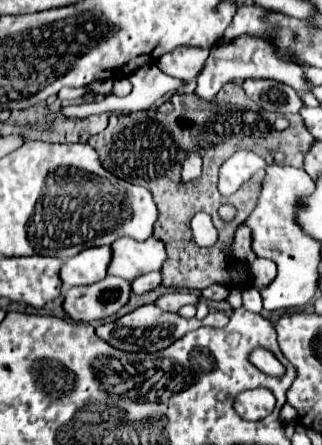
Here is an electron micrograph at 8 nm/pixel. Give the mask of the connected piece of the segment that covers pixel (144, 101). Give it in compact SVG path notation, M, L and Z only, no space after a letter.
M155 64L143 66L143 70L135 70L129 76L129 82L133 86L129 96L123 96L123 98L107 96L101 102L83 104L81 106L81 116L89 116L89 114L97 114L97 112L145 110L145 108L151 108L161 96L177 92L179 86L183 84L181 80L175 80L175 78L163 74Z

